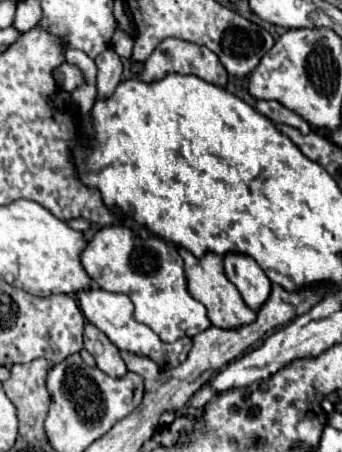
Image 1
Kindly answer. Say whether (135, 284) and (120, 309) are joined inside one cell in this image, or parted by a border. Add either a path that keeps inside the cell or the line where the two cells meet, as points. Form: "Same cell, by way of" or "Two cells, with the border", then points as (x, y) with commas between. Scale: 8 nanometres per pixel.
Two cells, with the border (93, 285), (104, 289), (104, 291), (110, 291), (110, 293), (128, 295), (131, 299), (131, 304), (133, 304), (134, 319), (150, 327), (153, 332)

